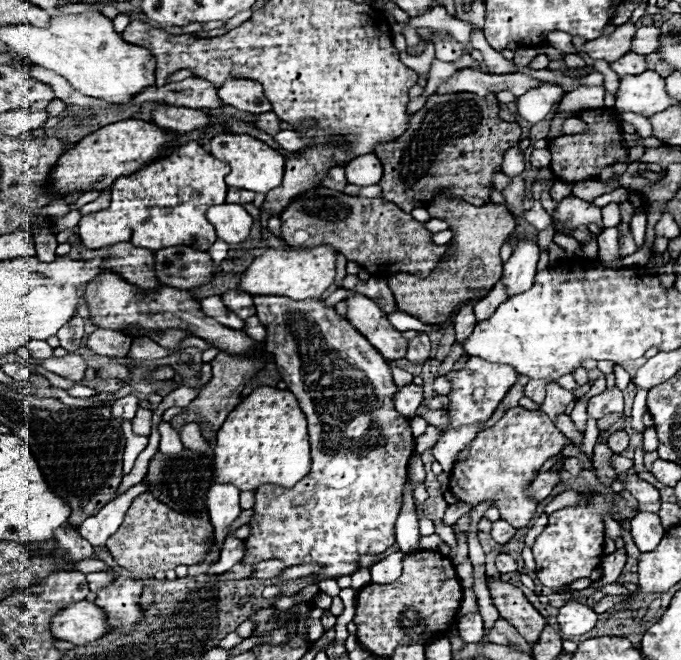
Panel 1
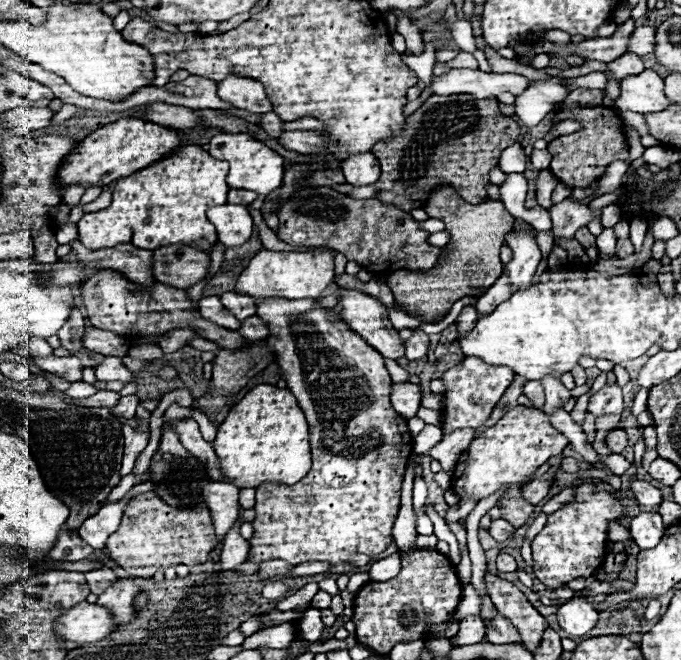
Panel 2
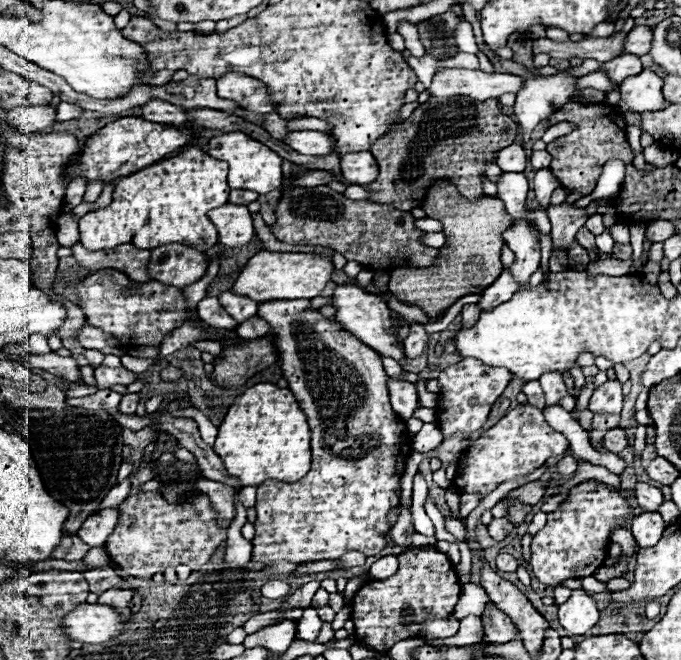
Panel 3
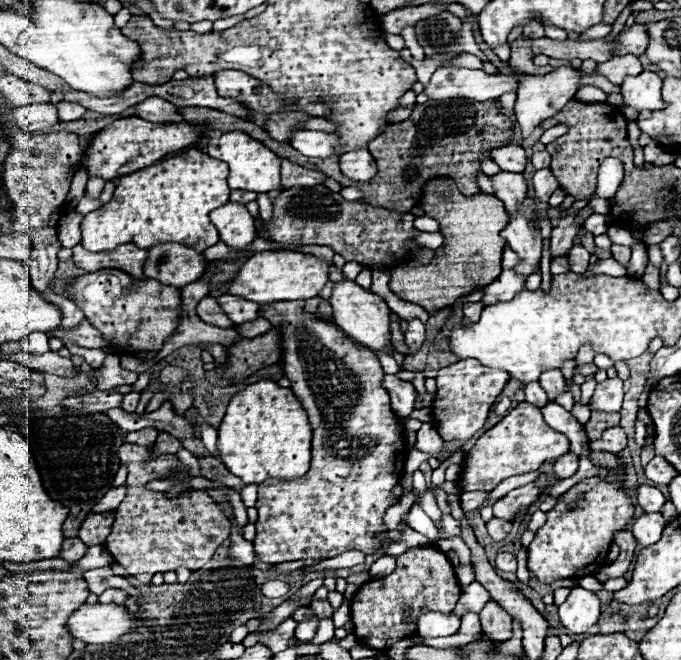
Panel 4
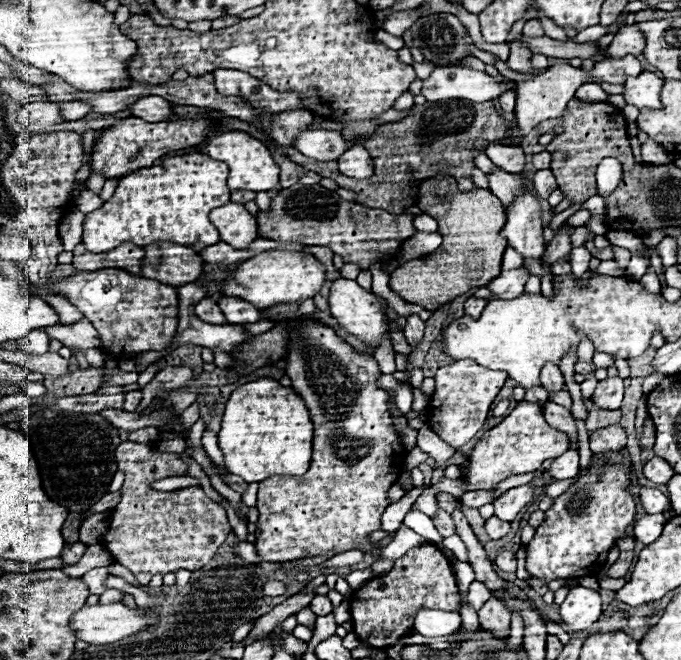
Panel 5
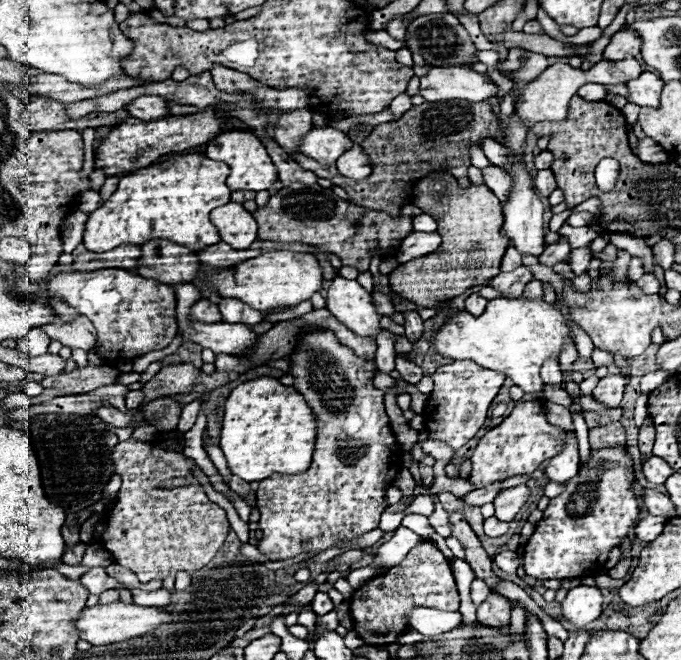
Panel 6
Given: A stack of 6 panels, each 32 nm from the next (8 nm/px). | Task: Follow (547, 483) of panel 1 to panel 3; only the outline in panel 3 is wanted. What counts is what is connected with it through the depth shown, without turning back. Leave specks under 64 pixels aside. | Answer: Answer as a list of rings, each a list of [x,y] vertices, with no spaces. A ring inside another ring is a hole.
[[[536,480],[536,482],[528,482],[528,484],[520,486],[518,490],[514,490],[512,500],[518,498],[524,504],[536,504],[542,500],[544,494],[546,494],[546,484],[542,480]]]

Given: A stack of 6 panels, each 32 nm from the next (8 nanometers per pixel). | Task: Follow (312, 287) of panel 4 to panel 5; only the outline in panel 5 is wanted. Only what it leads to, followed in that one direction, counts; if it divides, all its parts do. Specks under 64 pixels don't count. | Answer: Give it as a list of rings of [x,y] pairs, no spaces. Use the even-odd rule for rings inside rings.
[[[270,250],[254,258],[248,258],[238,266],[236,274],[222,282],[224,296],[238,296],[246,302],[252,302],[258,310],[264,310],[282,302],[302,302],[314,298],[322,284],[326,282],[326,266],[316,260],[312,254],[288,252],[288,250]]]

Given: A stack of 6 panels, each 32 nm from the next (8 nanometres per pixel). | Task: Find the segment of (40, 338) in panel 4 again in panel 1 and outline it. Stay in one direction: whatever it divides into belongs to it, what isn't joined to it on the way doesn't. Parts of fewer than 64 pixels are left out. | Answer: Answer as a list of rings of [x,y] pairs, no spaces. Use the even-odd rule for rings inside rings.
[[[30,340],[28,348],[30,348],[30,354],[38,360],[46,360],[46,356],[52,356],[52,350],[54,350],[46,344],[46,340]]]

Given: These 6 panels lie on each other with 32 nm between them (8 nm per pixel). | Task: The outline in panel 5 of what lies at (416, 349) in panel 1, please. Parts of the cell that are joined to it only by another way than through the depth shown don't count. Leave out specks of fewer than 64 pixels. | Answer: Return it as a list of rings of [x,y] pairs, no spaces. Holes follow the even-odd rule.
[[[410,316],[408,324],[404,328],[404,336],[406,336],[406,342],[412,348],[416,348],[422,342],[422,338],[424,338],[424,322],[418,316]]]

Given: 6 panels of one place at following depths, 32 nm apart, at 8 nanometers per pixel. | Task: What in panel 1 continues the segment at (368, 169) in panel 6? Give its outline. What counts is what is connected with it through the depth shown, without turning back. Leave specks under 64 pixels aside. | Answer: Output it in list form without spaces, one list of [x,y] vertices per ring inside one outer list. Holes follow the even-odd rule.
[[[366,154],[366,156],[358,156],[350,160],[344,166],[344,170],[346,170],[346,178],[350,184],[370,186],[382,180],[382,162],[374,154]]]

